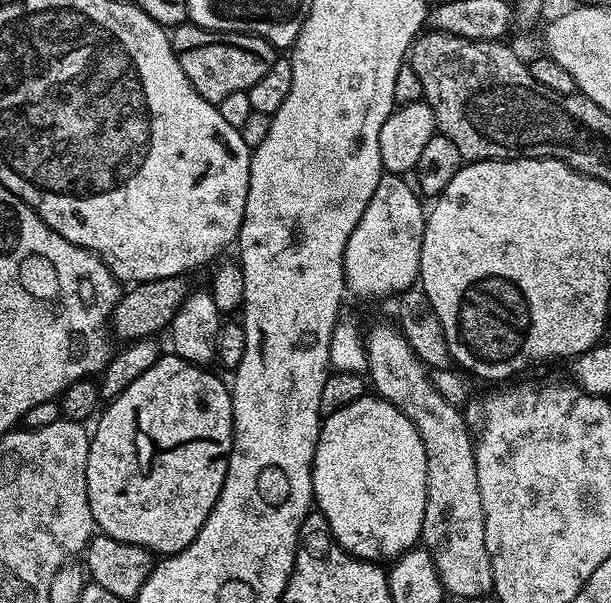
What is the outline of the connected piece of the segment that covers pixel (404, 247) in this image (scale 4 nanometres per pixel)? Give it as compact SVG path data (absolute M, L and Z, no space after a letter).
M384 174L365 213L361 213L361 221L357 221L357 229L353 229L345 245L343 278L346 286L367 299L398 296L419 278L425 207L419 204L416 188L407 181L398 175Z

